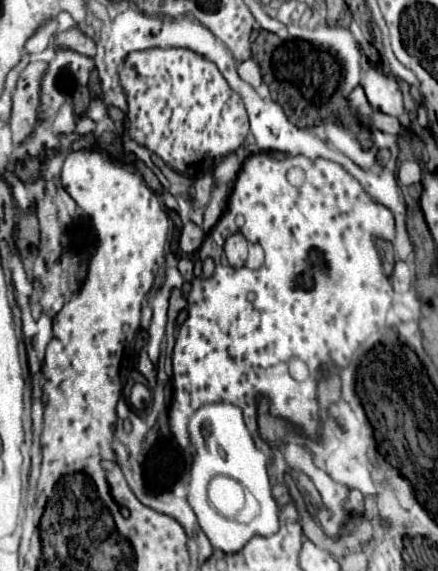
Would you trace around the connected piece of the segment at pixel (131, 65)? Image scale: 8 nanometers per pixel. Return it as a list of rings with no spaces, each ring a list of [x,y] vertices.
[[[144,49],[144,51],[134,51],[134,53],[128,53],[126,55],[126,61],[124,61],[124,69],[120,71],[120,85],[124,87],[126,91],[126,97],[128,97],[128,109],[126,109],[126,129],[128,129],[128,135],[142,147],[150,149],[152,153],[156,153],[158,157],[164,159],[166,165],[170,165],[176,173],[182,173],[184,177],[190,177],[190,179],[198,179],[210,171],[214,171],[214,167],[218,165],[218,161],[230,153],[234,153],[246,139],[248,135],[248,115],[246,115],[246,109],[244,109],[244,103],[242,99],[238,97],[236,91],[230,89],[230,85],[226,83],[226,79],[222,77],[222,73],[218,71],[218,67],[210,61],[206,61],[204,57],[196,55],[194,51],[190,49]]]

